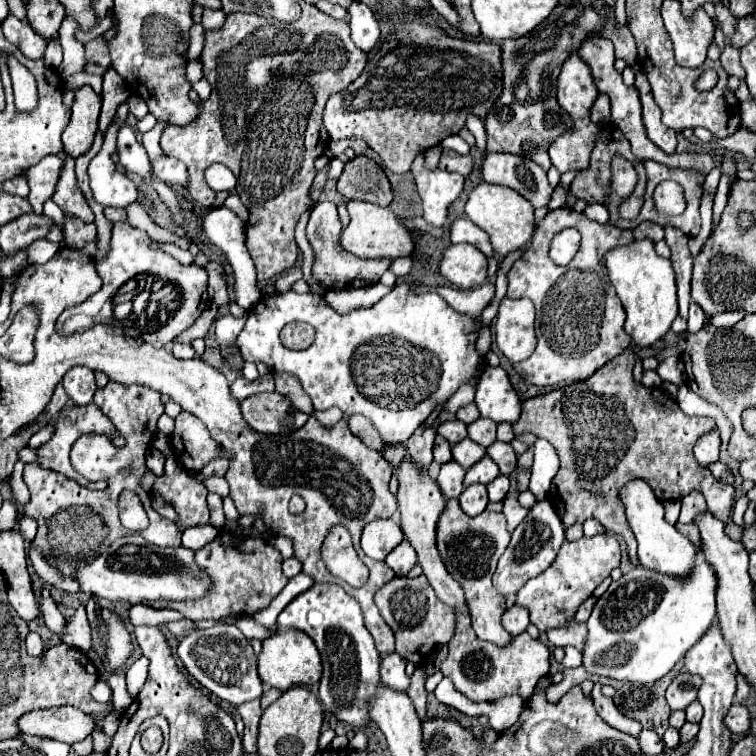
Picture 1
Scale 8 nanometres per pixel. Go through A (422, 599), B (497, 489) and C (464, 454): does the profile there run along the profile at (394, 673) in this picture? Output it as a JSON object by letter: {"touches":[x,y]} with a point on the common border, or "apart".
{"A":{"touches":[400,656]},"B":"apart","C":"apart"}

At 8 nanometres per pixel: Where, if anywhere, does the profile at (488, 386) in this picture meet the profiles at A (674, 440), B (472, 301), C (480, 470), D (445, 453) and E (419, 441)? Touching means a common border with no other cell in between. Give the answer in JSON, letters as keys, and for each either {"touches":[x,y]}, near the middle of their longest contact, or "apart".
{"A":{"touches":[520,414]},"B":"apart","C":"apart","D":"apart","E":"apart"}

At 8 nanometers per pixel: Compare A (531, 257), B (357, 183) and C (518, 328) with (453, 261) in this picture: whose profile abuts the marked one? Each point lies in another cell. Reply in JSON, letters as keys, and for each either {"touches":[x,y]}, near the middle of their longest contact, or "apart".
{"A":"apart","B":"apart","C":"apart"}

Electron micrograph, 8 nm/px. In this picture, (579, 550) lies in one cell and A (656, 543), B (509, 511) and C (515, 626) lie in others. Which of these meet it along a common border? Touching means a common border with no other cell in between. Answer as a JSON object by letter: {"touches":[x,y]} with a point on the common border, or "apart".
{"A":"apart","B":"apart","C":{"touches":[527,611]}}

